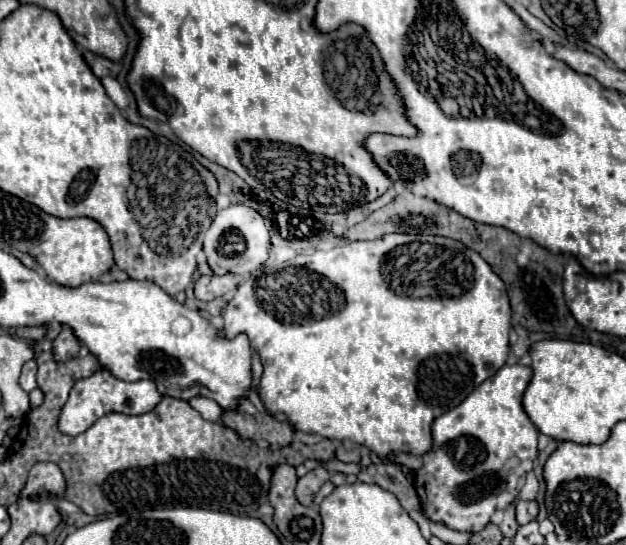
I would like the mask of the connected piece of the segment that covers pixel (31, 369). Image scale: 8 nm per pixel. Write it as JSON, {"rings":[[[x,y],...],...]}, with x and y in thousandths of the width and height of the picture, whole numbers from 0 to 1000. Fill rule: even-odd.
{"rings":[[[43,662],[37,670],[37,681],[34,681],[34,695],[30,695],[34,710],[46,721],[53,714],[59,714],[59,666],[56,662]]]}

